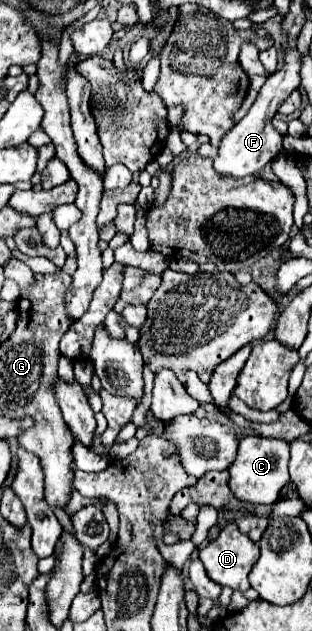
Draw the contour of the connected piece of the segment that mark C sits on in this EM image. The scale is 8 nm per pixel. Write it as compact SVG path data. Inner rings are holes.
M248 435L240 441L238 457L230 465L230 491L236 499L248 501L254 505L270 505L278 501L280 489L288 483L288 443L282 439Z

